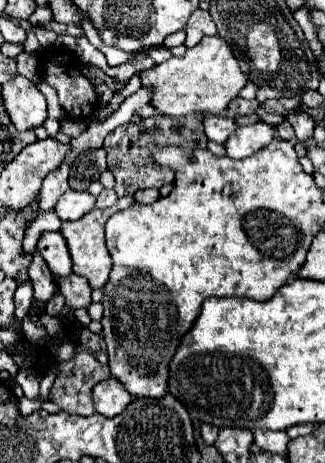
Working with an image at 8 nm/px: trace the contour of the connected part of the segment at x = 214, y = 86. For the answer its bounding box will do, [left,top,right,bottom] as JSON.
[141,35,247,117]

